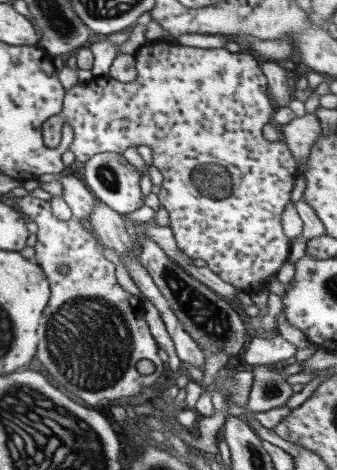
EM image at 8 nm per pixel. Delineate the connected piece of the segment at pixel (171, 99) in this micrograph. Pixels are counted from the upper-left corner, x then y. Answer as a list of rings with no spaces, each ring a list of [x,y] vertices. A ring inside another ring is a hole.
[[[159,39],[156,42],[145,41],[133,57],[135,58],[136,77],[133,82],[126,84],[118,84],[107,75],[92,78],[83,84],[75,84],[69,90],[65,91],[62,101],[62,109],[58,114],[44,122],[42,128],[42,140],[46,147],[56,147],[58,142],[58,128],[62,124],[68,124],[72,128],[72,143],[68,145],[68,150],[74,154],[74,160],[85,163],[90,157],[99,152],[115,152],[122,154],[124,149],[134,145],[137,147],[144,144],[151,149],[151,163],[158,169],[162,176],[162,182],[159,191],[156,194],[160,206],[168,213],[168,227],[173,234],[178,250],[182,254],[186,254],[188,258],[204,260],[206,268],[213,272],[226,284],[231,284],[240,292],[253,293],[266,288],[266,279],[275,276],[282,263],[288,257],[289,240],[284,236],[284,232],[280,225],[281,214],[286,204],[289,202],[292,184],[297,174],[297,165],[292,158],[292,154],[288,152],[284,141],[268,141],[262,135],[262,126],[267,122],[271,122],[272,113],[276,106],[272,104],[270,96],[267,94],[267,81],[264,74],[260,70],[257,58],[249,51],[239,51],[230,53],[222,48],[192,48],[180,44]]]

